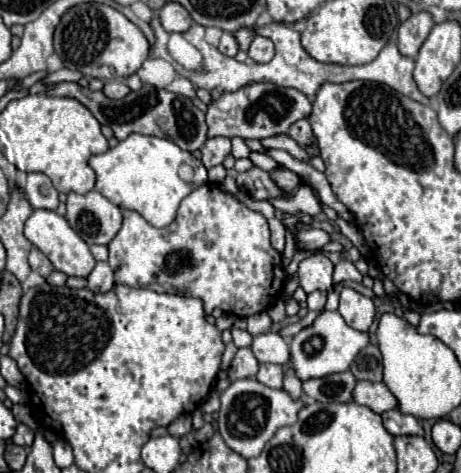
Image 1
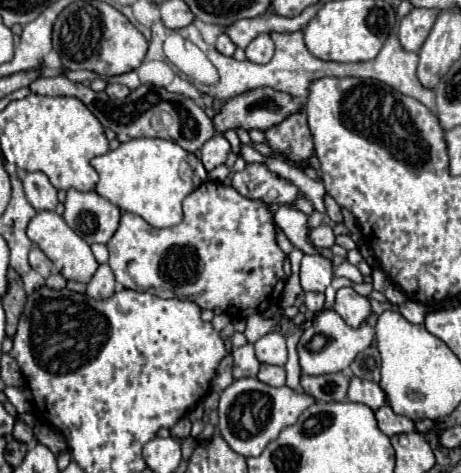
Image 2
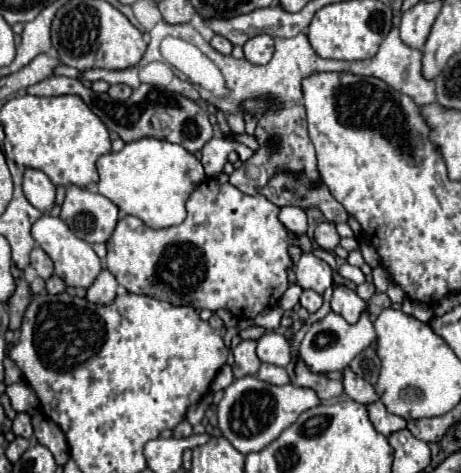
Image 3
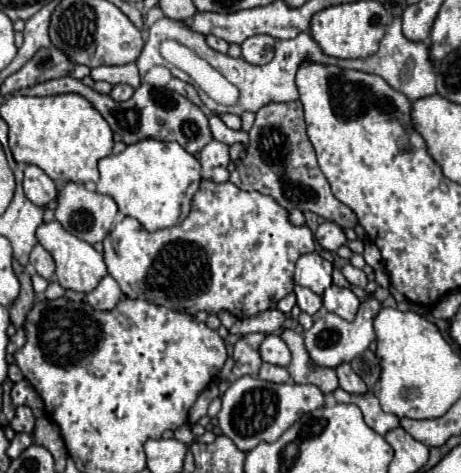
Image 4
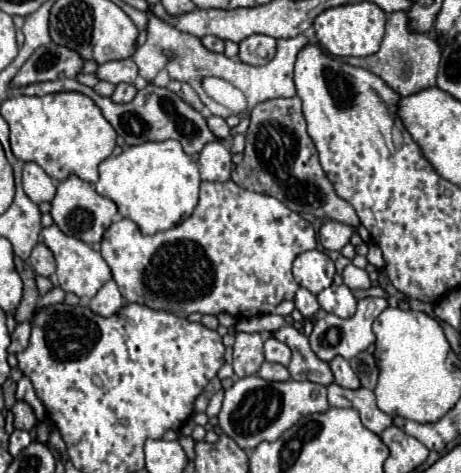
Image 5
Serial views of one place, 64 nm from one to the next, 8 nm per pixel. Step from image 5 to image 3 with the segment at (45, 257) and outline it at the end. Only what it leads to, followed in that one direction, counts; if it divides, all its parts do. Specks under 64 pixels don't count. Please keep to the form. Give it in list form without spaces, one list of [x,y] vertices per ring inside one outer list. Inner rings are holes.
[[[34,248],[32,250],[32,254],[30,254],[30,264],[34,266],[34,270],[38,272],[38,276],[40,278],[44,278],[44,280],[48,280],[50,276],[52,276],[52,272],[54,272],[54,264],[52,264],[52,260],[50,260],[50,256],[42,250],[42,248]]]

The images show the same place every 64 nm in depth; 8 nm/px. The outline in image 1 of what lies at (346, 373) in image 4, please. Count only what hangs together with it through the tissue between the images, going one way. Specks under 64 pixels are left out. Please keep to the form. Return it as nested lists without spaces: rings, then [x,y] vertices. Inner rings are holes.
[[[360,380],[356,384],[354,402],[368,406],[376,414],[384,414],[398,406],[396,396],[388,390],[388,386],[384,382],[366,382],[366,380]]]

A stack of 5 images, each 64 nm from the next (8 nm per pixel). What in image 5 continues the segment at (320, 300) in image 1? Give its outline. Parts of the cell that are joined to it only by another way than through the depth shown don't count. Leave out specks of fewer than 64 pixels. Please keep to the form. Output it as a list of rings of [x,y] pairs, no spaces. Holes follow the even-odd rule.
[[[298,288],[294,302],[296,302],[296,308],[302,312],[302,316],[314,316],[320,310],[318,298],[312,292],[308,292],[306,288]]]

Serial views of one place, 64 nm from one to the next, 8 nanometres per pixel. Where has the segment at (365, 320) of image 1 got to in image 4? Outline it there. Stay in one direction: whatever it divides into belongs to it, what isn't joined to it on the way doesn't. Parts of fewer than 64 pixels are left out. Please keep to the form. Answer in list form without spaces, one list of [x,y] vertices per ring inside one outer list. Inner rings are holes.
[[[330,286],[324,292],[324,308],[328,312],[334,312],[334,314],[342,316],[344,320],[352,322],[356,318],[358,308],[360,308],[360,298],[352,290],[348,290],[348,288]]]

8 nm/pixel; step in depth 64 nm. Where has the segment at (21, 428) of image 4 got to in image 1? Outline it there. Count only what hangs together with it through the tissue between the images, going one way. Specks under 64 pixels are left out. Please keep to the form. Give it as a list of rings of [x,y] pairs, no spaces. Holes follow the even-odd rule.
[[[18,424],[18,430],[16,430],[12,442],[18,444],[18,446],[26,446],[28,448],[34,442],[34,432],[26,424]]]

